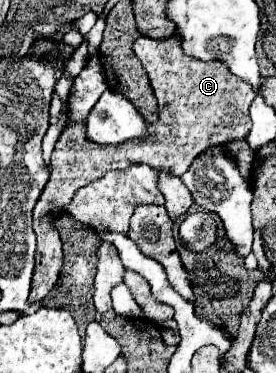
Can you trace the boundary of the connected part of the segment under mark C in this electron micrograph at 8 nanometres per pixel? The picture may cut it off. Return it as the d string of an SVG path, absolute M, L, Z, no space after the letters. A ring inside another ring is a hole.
M139 36L133 42L133 54L141 60L147 70L151 88L157 98L157 122L149 124L143 140L127 140L121 144L99 146L85 138L85 124L73 124L59 136L51 156L51 178L33 210L33 230L37 236L37 254L29 302L43 300L55 286L63 250L59 232L53 228L53 220L67 208L71 198L81 186L101 178L107 170L125 170L133 164L147 164L155 170L167 170L169 174L181 176L191 162L209 146L217 146L229 140L247 138L251 130L249 106L255 98L253 86L233 76L221 62L199 62L181 52L177 36L167 40L151 40Z

